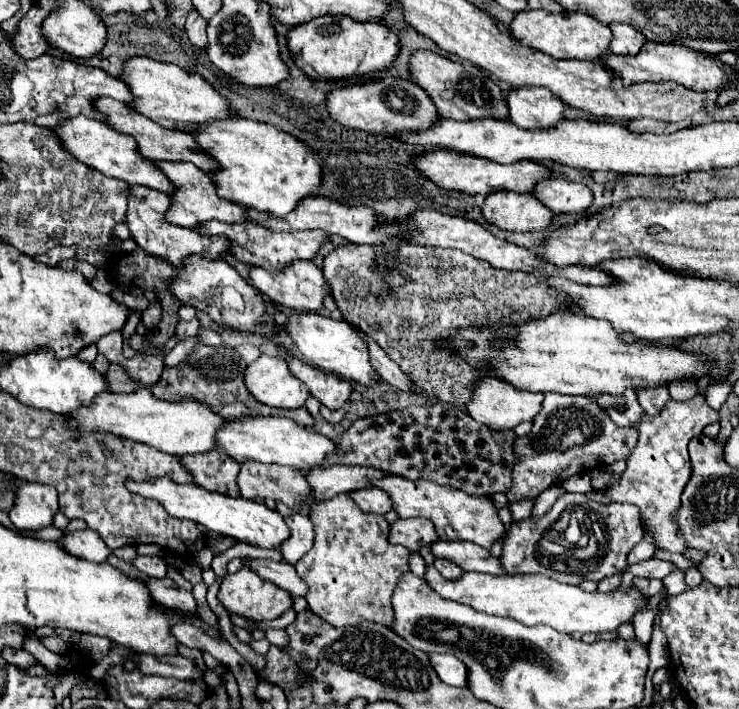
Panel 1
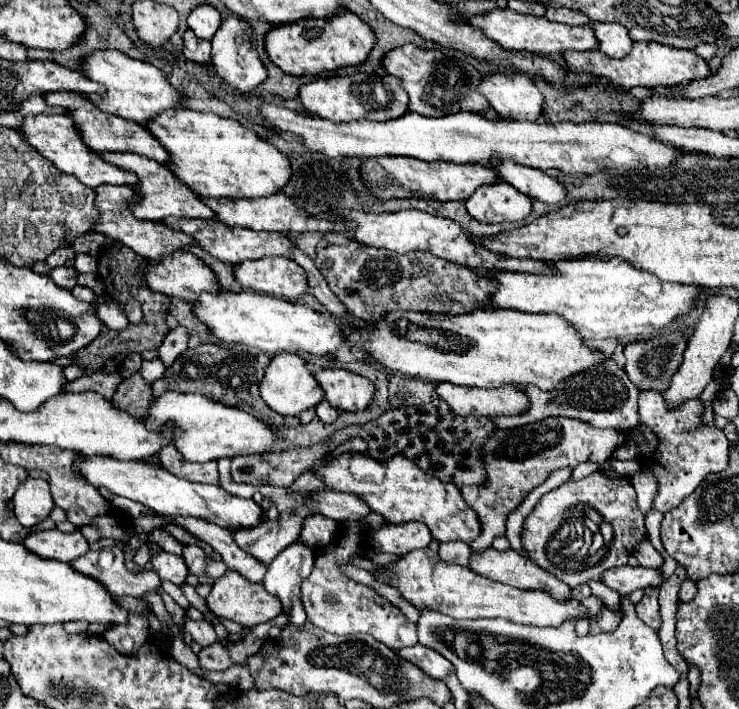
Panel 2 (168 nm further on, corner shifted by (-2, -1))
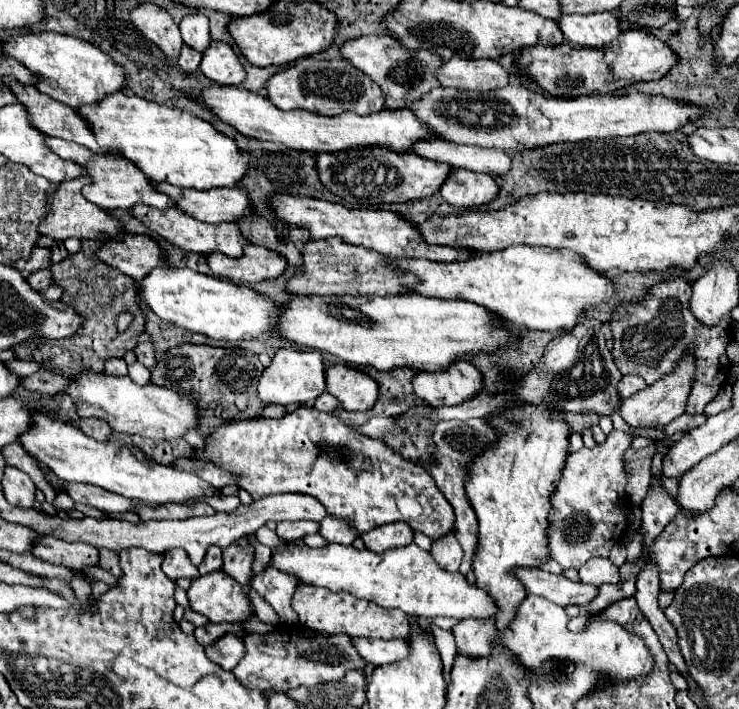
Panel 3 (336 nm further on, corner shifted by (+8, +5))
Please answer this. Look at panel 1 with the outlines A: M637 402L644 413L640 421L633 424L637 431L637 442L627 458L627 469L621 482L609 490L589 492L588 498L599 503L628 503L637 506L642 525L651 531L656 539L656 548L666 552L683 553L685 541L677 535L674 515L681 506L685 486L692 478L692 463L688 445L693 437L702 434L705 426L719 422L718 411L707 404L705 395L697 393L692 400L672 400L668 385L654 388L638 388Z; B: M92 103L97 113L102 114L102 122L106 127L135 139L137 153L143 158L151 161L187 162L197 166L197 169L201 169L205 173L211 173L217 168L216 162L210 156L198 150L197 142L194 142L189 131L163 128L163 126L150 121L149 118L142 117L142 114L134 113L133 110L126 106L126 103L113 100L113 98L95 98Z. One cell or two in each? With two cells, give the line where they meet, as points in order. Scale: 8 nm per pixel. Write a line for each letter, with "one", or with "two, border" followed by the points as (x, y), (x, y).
A: two, border (670, 399), (656, 414), (644, 413)
B: one

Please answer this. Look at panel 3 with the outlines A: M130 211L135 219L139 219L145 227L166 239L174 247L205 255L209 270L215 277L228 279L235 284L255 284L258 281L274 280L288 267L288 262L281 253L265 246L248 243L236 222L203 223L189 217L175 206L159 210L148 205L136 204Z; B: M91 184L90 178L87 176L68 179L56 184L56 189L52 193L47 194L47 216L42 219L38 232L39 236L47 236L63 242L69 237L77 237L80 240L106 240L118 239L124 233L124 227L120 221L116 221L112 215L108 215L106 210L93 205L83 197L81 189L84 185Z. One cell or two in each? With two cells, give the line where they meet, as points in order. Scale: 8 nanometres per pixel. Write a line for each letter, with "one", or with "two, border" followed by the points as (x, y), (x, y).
A: two, border (247, 241), (243, 246), (241, 254), (236, 258), (217, 251), (209, 252), (205, 255)
B: one

